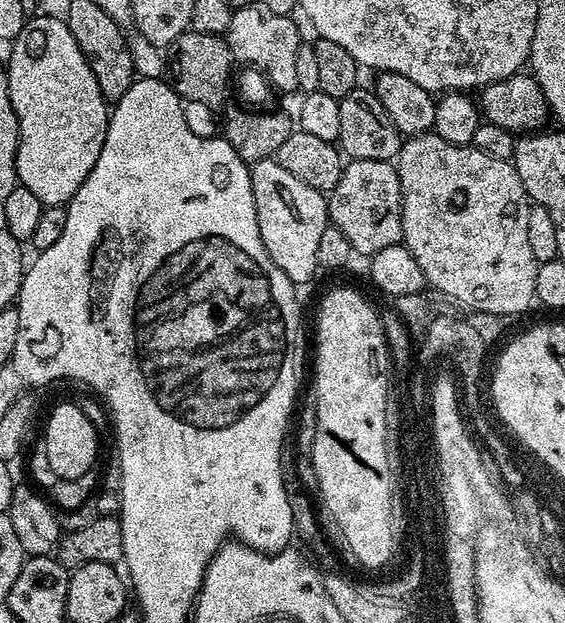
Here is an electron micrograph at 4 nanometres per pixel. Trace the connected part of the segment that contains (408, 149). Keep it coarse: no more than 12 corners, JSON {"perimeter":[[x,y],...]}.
{"perimeter":[[431,130],[396,157],[427,285],[490,316],[535,303],[513,163]]}

